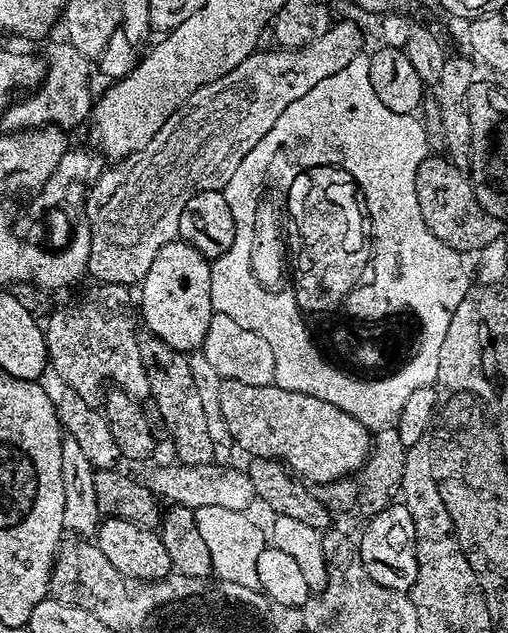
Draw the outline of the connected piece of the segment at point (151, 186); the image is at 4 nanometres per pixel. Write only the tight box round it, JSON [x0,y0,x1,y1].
[87,21,363,288]

